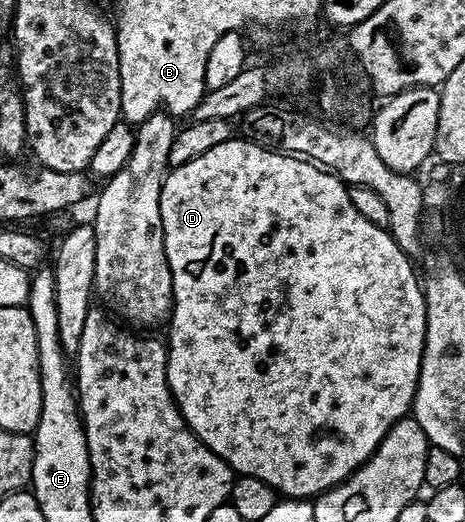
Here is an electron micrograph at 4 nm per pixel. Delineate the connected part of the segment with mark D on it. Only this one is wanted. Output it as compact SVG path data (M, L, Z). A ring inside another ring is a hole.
M237 137L225 139L220 145L208 149L208 153L200 153L200 157L173 168L163 178L162 192L160 193L160 217L162 218L162 236L166 242L166 256L172 273L172 285L174 286L172 314L168 319L170 339L168 338L168 350L166 352L166 380L170 386L170 392L174 394L174 402L178 404L178 409L186 418L186 424L190 426L190 430L197 435L199 441L205 447L212 449L212 453L220 456L229 465L231 471L239 476L251 475L256 477L274 488L275 492L282 494L283 491L283 496L305 500L307 497L317 497L323 491L327 491L328 488L344 482L357 467L361 467L373 455L382 438L388 433L390 426L411 414L414 406L414 394L418 388L418 374L422 365L422 350L426 340L426 297L423 284L420 279L418 283L417 277L414 276L414 267L410 264L413 263L411 256L403 251L402 244L395 241L394 236L390 234L387 228L372 225L372 221L368 221L368 217L360 217L356 205L352 205L350 200L347 184L341 183L335 175L330 175L321 167L316 167L313 163L299 159L293 154L290 154L291 156L281 155L278 151L270 151L274 149L269 146L259 145L254 141L249 142L245 143L244 140L237 139Z

